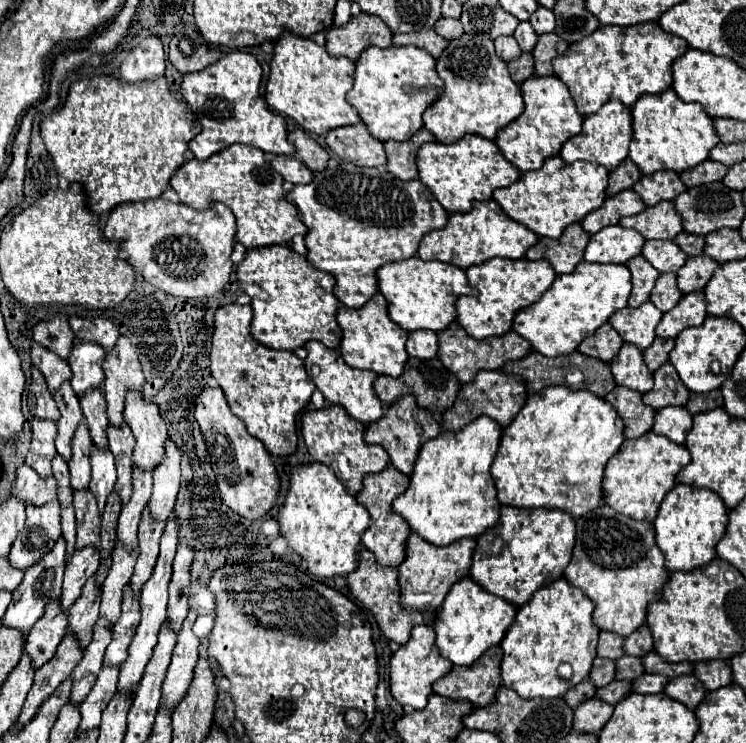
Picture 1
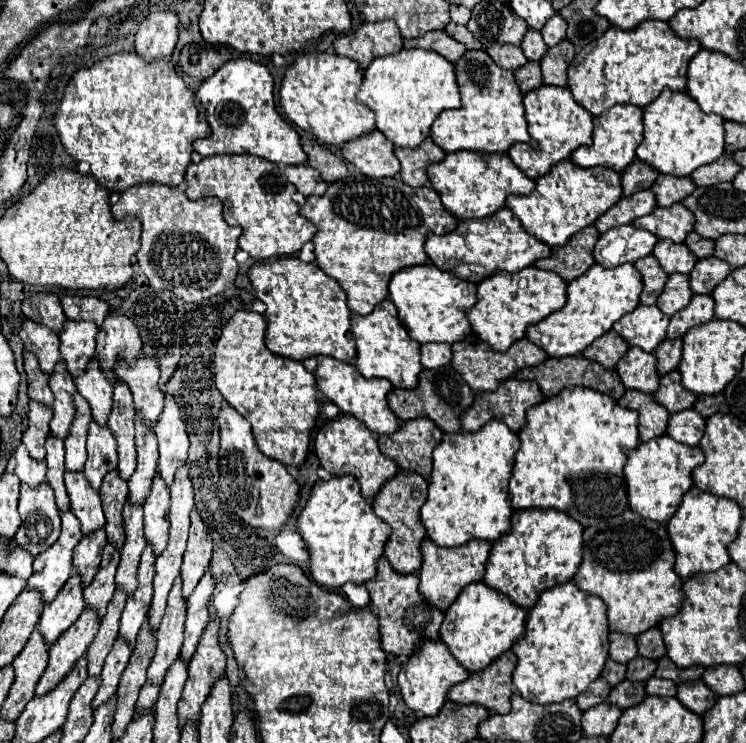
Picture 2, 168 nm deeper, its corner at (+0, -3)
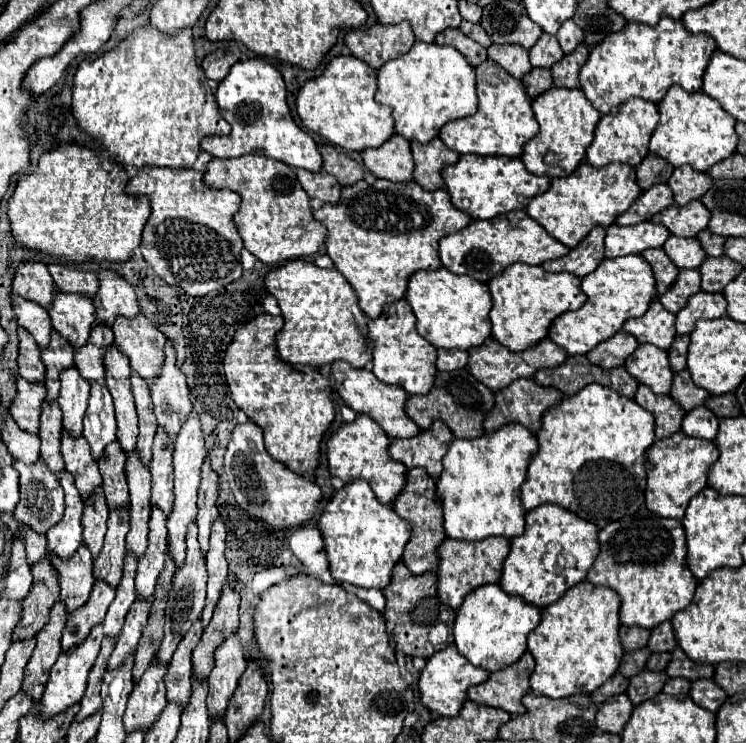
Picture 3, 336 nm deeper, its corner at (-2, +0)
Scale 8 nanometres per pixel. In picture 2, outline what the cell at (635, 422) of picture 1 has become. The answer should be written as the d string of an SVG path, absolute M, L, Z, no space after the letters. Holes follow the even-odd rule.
M627 390L625 396L619 400L619 406L639 412L641 442L649 442L649 440L665 434L667 422L669 422L669 412L663 406L659 406L653 400L653 396L639 392L639 390Z

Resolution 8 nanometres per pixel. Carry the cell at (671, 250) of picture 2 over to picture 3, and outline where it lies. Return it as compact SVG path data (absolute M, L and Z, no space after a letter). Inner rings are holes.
M669 235L669 239L663 245L663 251L679 269L697 269L707 257L695 237L687 239L687 237Z

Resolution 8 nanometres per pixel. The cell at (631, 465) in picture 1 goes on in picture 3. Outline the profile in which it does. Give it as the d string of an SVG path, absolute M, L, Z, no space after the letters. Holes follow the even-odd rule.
M675 433L667 439L655 441L647 451L647 461L649 461L645 487L647 509L661 517L683 519L689 499L707 485L707 467L713 461L717 461L717 447L709 441Z

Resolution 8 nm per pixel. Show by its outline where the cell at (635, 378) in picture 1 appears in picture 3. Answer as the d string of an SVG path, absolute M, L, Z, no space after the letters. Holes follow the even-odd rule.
M639 345L625 361L625 369L639 383L653 389L653 393L667 395L673 379L673 371L667 361L667 351L655 345Z

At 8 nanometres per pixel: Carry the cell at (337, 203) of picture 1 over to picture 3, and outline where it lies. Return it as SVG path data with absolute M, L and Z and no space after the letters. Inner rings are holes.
M361 179L343 187L337 203L323 203L313 211L313 217L327 227L327 255L355 289L359 307L367 317L375 319L385 305L403 299L411 273L441 267L437 241L443 235L457 233L471 221L449 199L445 189L425 191L415 181L393 183L375 179L369 183Z

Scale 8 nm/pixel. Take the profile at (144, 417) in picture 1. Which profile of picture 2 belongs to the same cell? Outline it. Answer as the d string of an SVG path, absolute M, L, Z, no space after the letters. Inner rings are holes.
M139 354L131 366L115 366L115 374L123 380L135 400L135 412L147 420L147 426L153 426L163 410L163 392L159 390L159 364L145 354Z

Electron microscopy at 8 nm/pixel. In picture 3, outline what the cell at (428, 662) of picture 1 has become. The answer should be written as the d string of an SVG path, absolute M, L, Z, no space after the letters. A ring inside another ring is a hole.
M449 645L441 651L437 651L433 657L427 659L421 677L419 677L419 693L421 703L429 709L439 713L441 717L455 717L459 709L463 707L463 701L467 699L467 687L483 683L489 677L487 671L481 671L479 667L473 667L463 655L459 655L455 645Z

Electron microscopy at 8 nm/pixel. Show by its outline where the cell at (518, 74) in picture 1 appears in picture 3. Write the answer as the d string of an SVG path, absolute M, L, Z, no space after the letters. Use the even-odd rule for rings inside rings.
M533 67L523 79L523 85L525 85L525 91L529 97L537 97L541 95L543 91L551 89L553 87L553 79L551 79L551 71L545 69L545 67Z

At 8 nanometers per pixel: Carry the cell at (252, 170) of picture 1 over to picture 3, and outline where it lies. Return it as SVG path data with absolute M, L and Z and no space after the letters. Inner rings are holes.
M241 155L237 159L213 157L203 173L203 183L241 195L241 209L235 213L233 221L245 249L265 265L315 255L327 237L327 229L315 221L311 213L309 195L301 189L295 169L281 161L263 155Z

